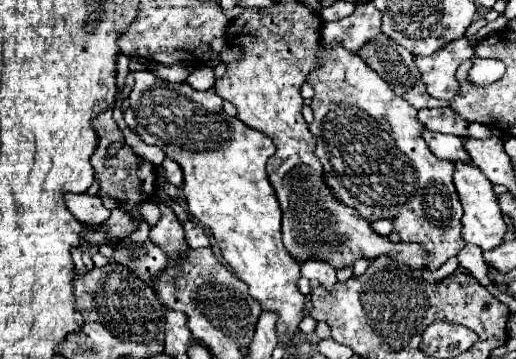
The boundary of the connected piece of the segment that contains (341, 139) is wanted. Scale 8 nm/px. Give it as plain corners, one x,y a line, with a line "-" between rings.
338,42
330,48
320,46
318,66
308,74
306,82
314,88
314,122
310,124
310,132
316,136
314,154
322,162
324,182
334,198
352,206
356,214
370,224
380,218
390,218
402,242
424,246
428,252
428,270
438,270
448,258
456,256
466,242
460,238
462,204
452,182
454,164
434,156
424,138
420,138
424,126
416,120
416,108
396,96
358,54
352,54

